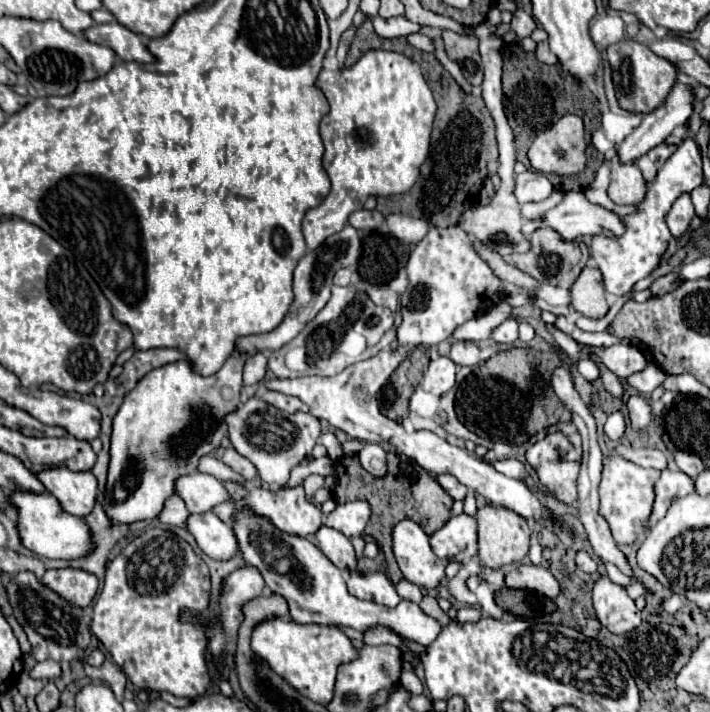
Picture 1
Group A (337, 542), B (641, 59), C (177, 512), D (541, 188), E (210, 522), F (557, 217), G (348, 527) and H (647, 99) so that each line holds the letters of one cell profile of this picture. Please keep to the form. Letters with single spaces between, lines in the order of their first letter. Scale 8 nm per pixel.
A
B H
C
D
E
F
G

